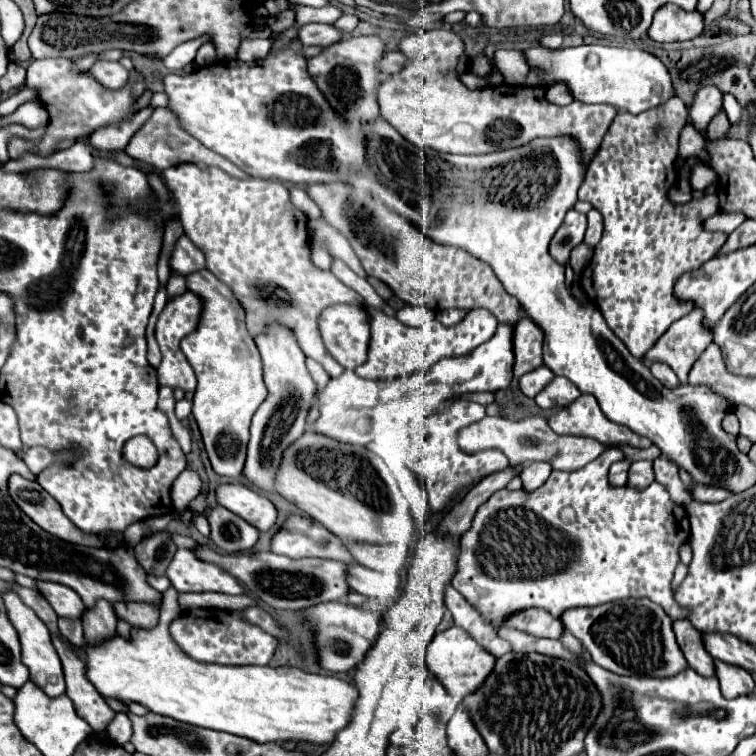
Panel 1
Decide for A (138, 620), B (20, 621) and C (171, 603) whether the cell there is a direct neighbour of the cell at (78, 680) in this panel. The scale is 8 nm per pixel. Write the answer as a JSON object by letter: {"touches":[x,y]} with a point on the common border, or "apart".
{"A":"apart","B":{"touches":[60,663]},"C":{"touches":[90,680]}}

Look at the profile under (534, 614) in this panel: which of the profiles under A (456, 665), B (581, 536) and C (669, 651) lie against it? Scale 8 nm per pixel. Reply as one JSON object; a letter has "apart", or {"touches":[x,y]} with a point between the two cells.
{"A":"apart","B":{"touches":[530,608]},"C":{"touches":[563,625]}}

